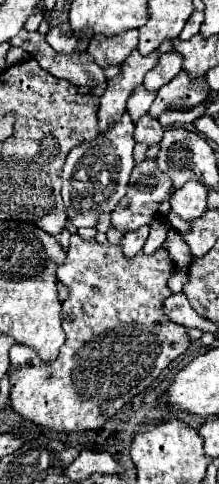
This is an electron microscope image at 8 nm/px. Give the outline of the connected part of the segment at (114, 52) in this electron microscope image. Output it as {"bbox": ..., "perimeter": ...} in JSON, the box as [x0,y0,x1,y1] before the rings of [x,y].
{"bbox":[88,30,138,68],"perimeter":[[[126,30],[120,32],[116,36],[100,36],[94,34],[90,44],[88,44],[88,52],[94,56],[94,62],[104,68],[104,66],[112,66],[112,64],[120,64],[122,60],[126,60],[126,56],[138,46],[138,30]]]}

